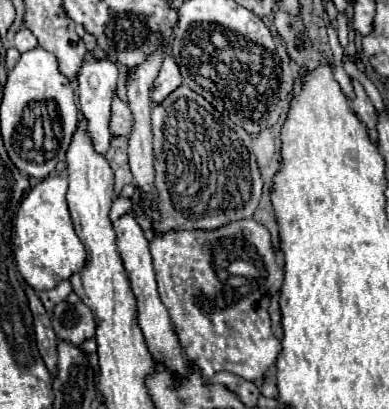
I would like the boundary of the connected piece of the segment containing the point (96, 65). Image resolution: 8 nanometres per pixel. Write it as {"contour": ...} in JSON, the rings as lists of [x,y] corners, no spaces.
{"contour":[[[109,60],[83,62],[81,72],[79,72],[77,96],[79,96],[81,114],[87,120],[87,134],[95,146],[95,152],[99,152],[99,154],[105,154],[109,150],[109,140],[111,140],[109,112],[111,112],[111,100],[115,96],[115,84],[117,84],[117,66],[113,62],[109,62]]]}

